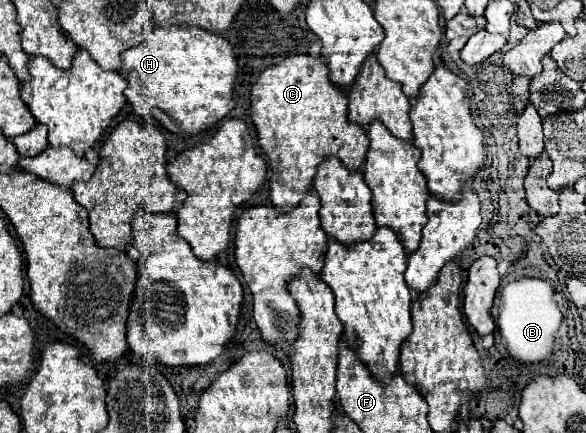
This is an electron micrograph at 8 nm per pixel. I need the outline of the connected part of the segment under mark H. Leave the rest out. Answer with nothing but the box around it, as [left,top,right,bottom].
[121,26,237,136]

